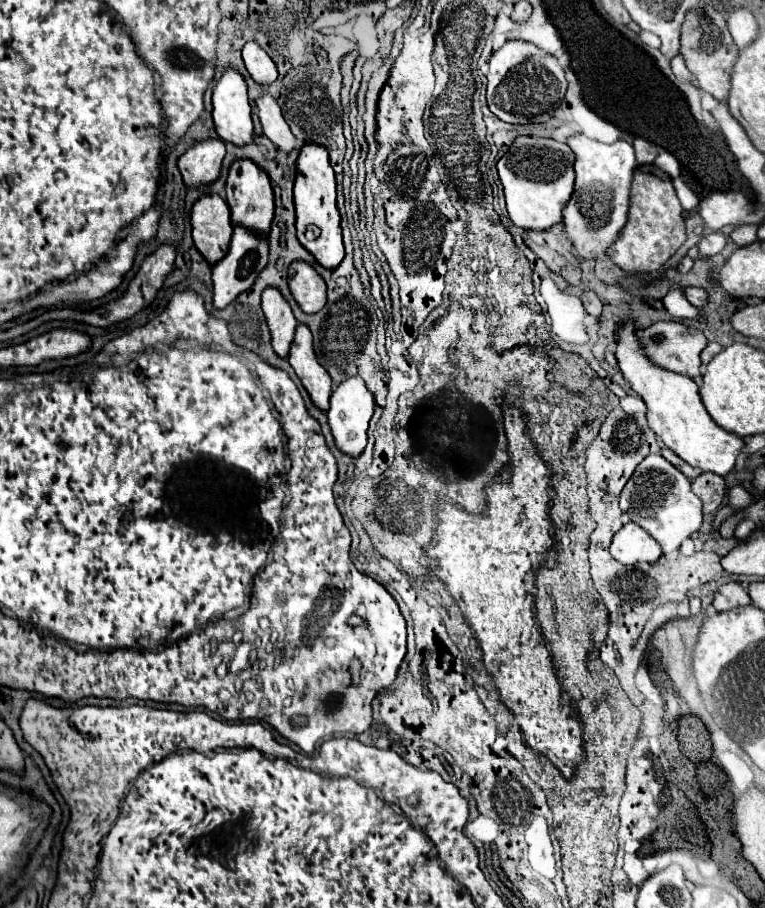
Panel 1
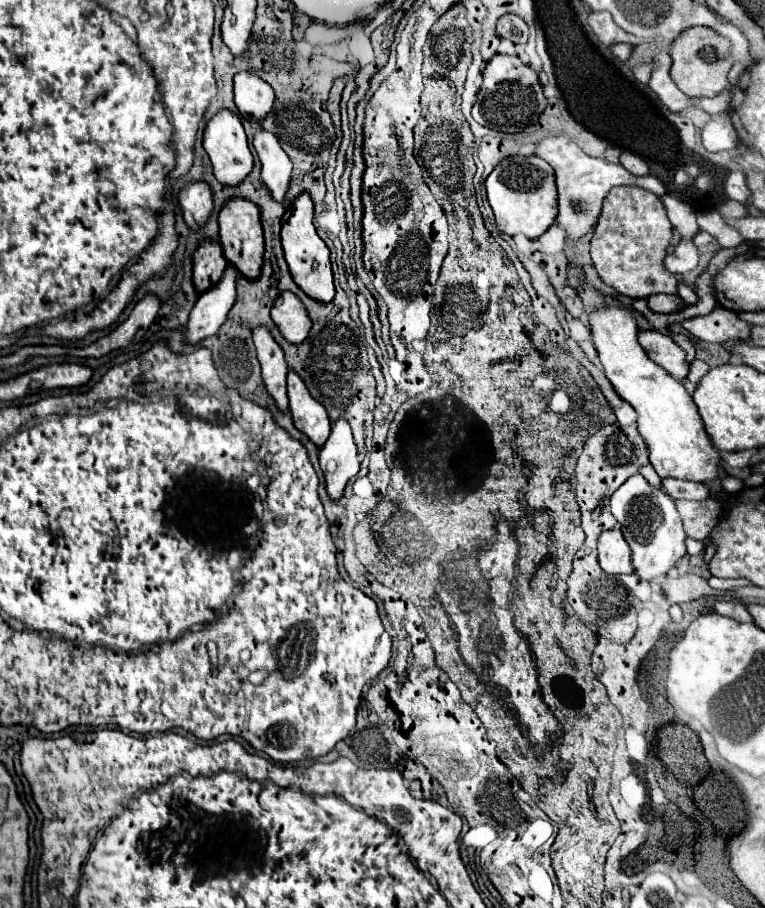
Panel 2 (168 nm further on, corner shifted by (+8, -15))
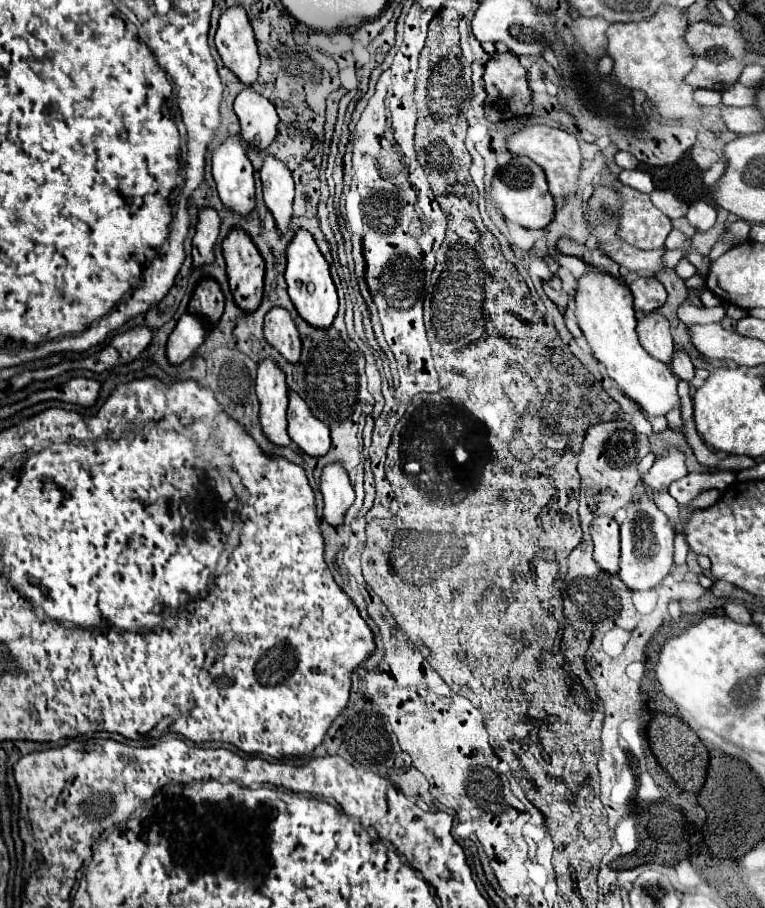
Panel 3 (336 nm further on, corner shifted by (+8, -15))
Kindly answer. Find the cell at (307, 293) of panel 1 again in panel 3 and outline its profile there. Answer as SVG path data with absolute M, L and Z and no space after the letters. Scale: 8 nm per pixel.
M272 307L266 313L264 321L264 335L272 347L276 347L290 363L300 359L300 333L284 307Z

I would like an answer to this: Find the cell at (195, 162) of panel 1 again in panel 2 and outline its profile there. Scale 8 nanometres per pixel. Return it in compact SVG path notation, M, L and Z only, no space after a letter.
M198 181L198 183L188 185L180 193L180 205L182 205L184 221L192 231L198 231L200 227L204 227L214 209L212 191L210 191L208 183Z

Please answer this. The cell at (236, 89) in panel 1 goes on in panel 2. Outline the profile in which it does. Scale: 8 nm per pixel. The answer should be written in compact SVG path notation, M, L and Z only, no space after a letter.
M228 109L218 111L212 121L208 123L206 131L204 131L204 149L212 161L212 169L214 169L214 177L222 183L222 185L240 185L244 181L244 177L252 171L252 153L248 149L248 141L246 141L246 133L244 127L238 119L238 115L230 113Z

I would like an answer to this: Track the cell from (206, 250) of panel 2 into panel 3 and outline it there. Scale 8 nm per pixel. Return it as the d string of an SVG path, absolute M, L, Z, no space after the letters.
M212 277L202 279L190 299L188 311L202 315L208 323L208 329L212 329L214 323L218 323L222 309L224 309L224 293L220 289L220 283Z

